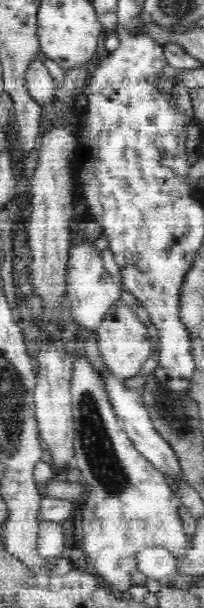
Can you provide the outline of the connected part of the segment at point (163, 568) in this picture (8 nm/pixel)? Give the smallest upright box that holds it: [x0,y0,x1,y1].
[138,546,179,582]

